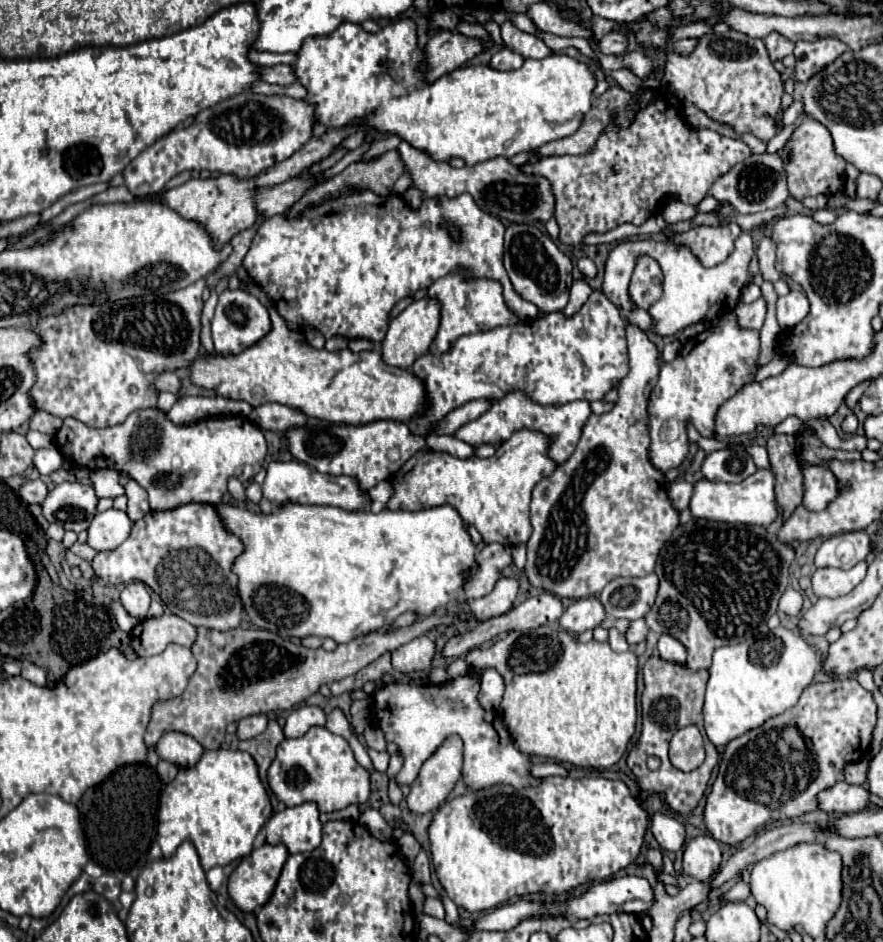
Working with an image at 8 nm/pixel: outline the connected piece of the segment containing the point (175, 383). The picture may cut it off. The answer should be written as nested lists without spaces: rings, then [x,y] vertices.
[[[166,371],[166,373],[160,373],[154,381],[154,389],[156,393],[160,391],[170,391],[174,395],[178,395],[178,389],[180,389],[180,377],[174,373],[174,371]]]

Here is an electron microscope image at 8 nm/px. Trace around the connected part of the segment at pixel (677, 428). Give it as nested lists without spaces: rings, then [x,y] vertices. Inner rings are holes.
[[[734,313],[724,315],[718,325],[712,329],[696,335],[694,339],[686,341],[678,353],[678,357],[672,363],[666,363],[660,371],[660,379],[656,387],[652,389],[650,403],[648,403],[648,415],[650,415],[650,459],[660,471],[668,471],[672,467],[678,467],[684,463],[684,457],[688,453],[688,437],[686,437],[686,421],[690,419],[696,429],[700,429],[702,437],[714,435],[714,409],[726,401],[726,397],[734,397],[738,389],[754,379],[756,373],[756,359],[760,353],[760,333],[754,329],[742,329],[738,325],[738,319]]]

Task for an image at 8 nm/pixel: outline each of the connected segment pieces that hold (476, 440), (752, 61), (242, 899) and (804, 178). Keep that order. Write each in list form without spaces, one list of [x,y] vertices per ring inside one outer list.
[[[510,391],[506,397],[496,401],[482,417],[462,425],[456,431],[456,437],[462,439],[464,443],[472,445],[472,447],[478,447],[482,443],[498,445],[500,441],[510,439],[510,435],[514,431],[522,429],[522,427],[536,429],[536,431],[542,431],[548,437],[554,437],[554,441],[550,445],[550,457],[560,465],[576,449],[576,443],[582,435],[582,425],[586,425],[586,417],[590,417],[590,415],[592,415],[592,409],[590,409],[588,401],[564,403],[564,405],[540,405],[530,395],[526,395],[524,391]]]
[[[738,31],[704,35],[688,57],[668,53],[662,85],[684,105],[696,105],[714,121],[726,123],[738,133],[754,133],[762,141],[770,141],[778,133],[772,119],[778,113],[784,85],[768,59],[762,39],[752,39]]]
[[[264,843],[240,861],[240,865],[232,871],[232,875],[228,879],[228,895],[232,897],[232,901],[236,903],[236,907],[240,911],[256,911],[258,907],[262,907],[270,899],[274,885],[276,885],[276,879],[282,871],[282,865],[286,863],[286,857],[288,857],[286,845]]]
[[[814,119],[804,121],[796,129],[796,133],[792,133],[788,145],[794,157],[790,163],[786,163],[786,173],[788,173],[788,191],[794,199],[800,201],[802,197],[818,195],[818,193],[834,195],[842,189],[846,179],[844,175],[846,161],[838,157],[838,153],[834,153],[834,143],[830,141],[830,133],[826,133],[824,125],[818,125],[818,121]]]

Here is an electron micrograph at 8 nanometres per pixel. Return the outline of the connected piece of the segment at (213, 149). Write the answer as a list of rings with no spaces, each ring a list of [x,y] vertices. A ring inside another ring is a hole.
[[[238,93],[226,101],[200,111],[190,127],[174,129],[142,151],[126,169],[126,187],[134,197],[162,191],[162,187],[182,171],[194,169],[260,169],[292,157],[312,137],[312,105],[280,97]]]

